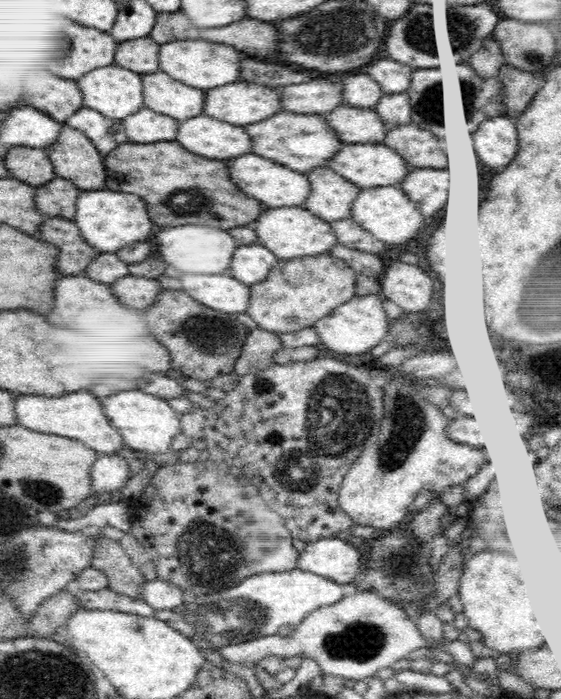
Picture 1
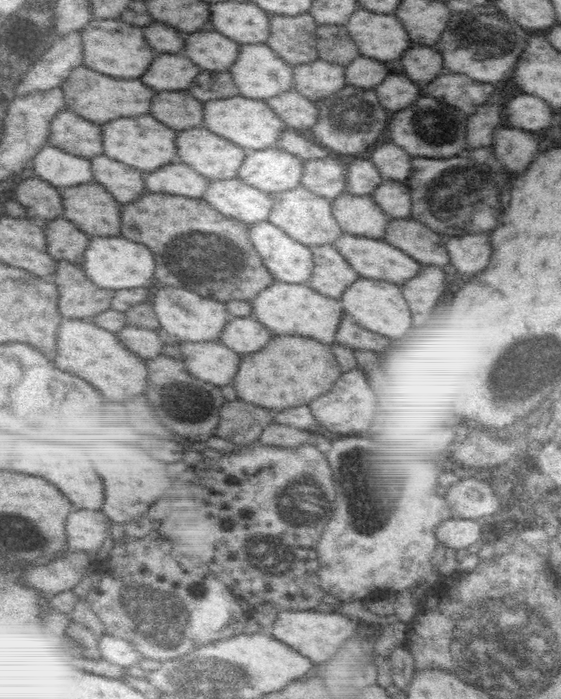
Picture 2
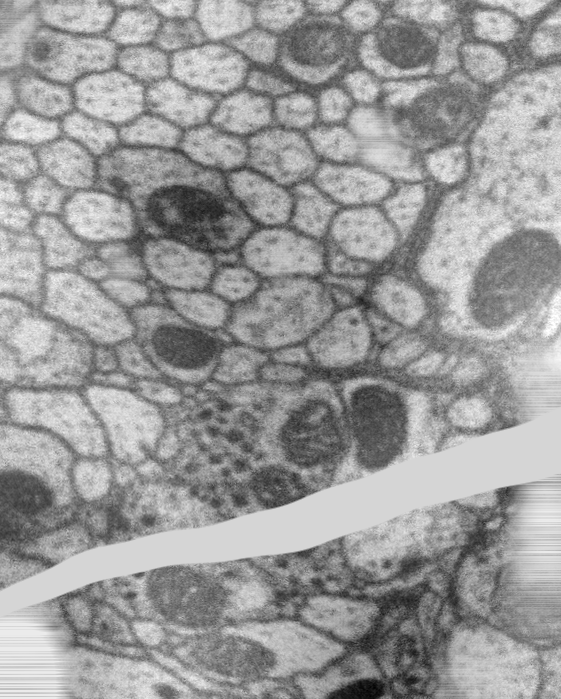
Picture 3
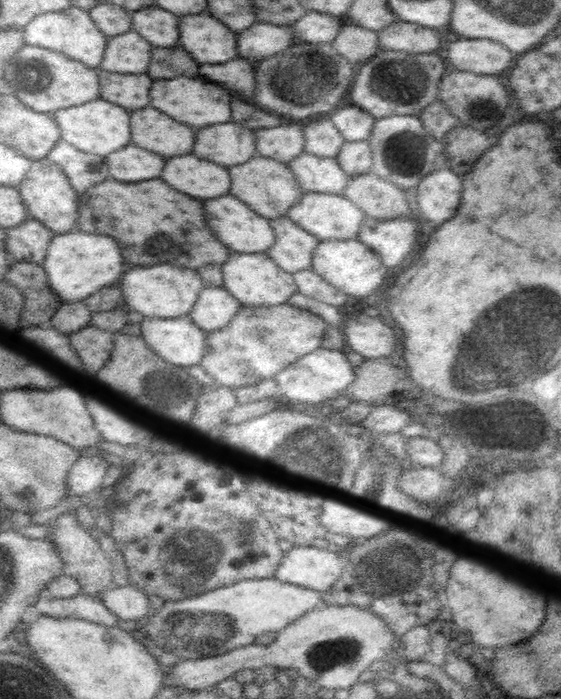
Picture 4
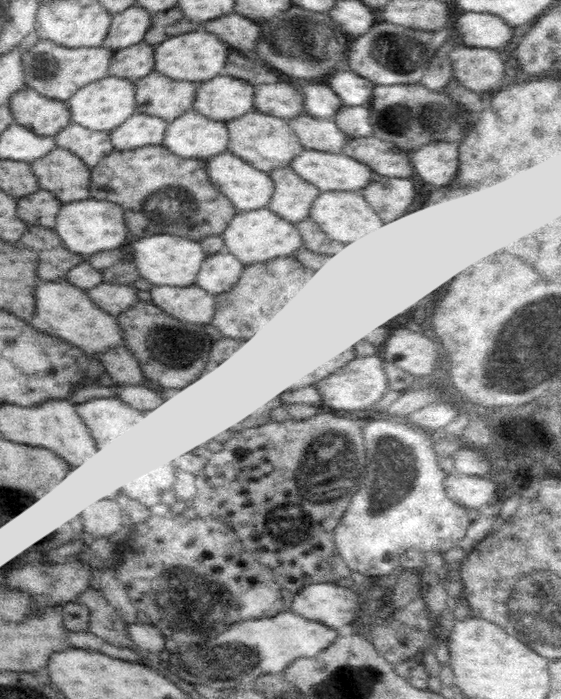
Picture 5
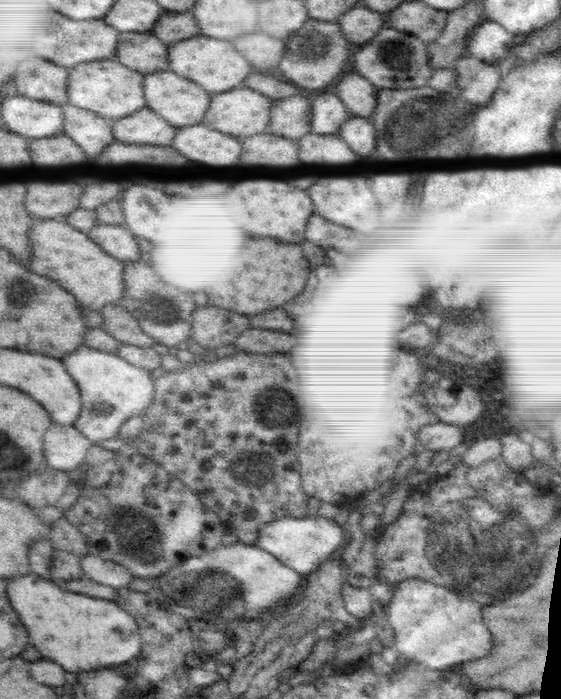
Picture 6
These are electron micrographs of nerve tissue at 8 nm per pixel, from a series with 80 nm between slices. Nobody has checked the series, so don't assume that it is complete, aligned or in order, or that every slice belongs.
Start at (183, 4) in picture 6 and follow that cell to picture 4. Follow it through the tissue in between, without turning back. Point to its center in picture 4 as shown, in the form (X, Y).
(160, 28)

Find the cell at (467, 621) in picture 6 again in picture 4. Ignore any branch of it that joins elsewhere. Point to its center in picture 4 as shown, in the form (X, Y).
(500, 603)

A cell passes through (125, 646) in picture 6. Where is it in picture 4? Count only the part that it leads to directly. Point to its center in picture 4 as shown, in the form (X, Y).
(107, 670)

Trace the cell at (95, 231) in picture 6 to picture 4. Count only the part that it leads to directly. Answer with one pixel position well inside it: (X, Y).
(94, 348)

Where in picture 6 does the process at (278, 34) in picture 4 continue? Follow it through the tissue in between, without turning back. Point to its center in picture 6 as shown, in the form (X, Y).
(280, 16)

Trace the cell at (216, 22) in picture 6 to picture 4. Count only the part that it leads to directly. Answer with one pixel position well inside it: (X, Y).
(207, 41)

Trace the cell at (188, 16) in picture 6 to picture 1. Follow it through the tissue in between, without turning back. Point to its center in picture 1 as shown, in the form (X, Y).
(167, 27)

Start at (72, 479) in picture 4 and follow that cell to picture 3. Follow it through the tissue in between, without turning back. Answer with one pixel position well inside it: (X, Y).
(93, 481)

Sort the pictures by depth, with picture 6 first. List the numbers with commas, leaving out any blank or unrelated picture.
6, 2, 3, 5, 1, 4

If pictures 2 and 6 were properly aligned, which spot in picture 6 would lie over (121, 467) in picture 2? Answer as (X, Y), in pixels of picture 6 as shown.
(92, 375)

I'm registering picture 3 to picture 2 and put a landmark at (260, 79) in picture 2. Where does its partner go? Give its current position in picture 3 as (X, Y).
(229, 22)

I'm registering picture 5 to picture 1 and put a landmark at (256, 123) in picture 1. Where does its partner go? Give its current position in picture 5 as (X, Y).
(228, 120)

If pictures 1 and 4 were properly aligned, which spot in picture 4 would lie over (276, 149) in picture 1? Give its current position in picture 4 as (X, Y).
(254, 193)

